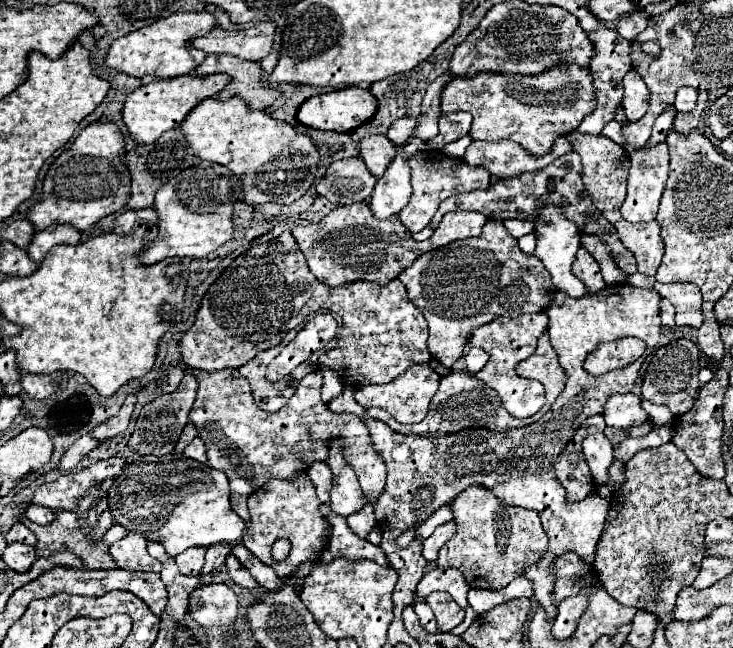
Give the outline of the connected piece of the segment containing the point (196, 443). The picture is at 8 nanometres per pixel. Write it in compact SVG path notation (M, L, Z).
M195 438L195 440L185 448L185 456L193 458L193 460L197 460L197 462L201 462L201 464L207 464L207 448L205 448L205 444L203 444L199 438Z

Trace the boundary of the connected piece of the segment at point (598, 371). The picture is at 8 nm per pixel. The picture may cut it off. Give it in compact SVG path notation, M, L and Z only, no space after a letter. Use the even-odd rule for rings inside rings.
M621 338L615 342L607 342L597 346L587 358L585 358L585 372L591 376L601 376L605 372L623 368L631 362L635 362L645 352L645 342L637 338Z

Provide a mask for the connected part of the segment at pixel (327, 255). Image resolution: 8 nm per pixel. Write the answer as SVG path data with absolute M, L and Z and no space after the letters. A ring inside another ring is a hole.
M361 202L335 208L317 224L309 224L305 228L297 226L293 228L293 236L303 256L307 258L307 266L315 274L315 278L335 288L339 284L349 284L357 280L389 284L389 280L395 280L421 254L441 248L453 240L479 236L485 222L487 218L479 212L449 212L443 216L443 222L437 226L429 240L417 242L411 238L411 234L397 216L379 220L373 216L369 204Z

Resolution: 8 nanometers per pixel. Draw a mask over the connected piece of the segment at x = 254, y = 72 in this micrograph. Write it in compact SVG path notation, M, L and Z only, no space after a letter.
M209 54L205 58L205 62L195 70L195 74L199 74L199 76L217 74L217 72L231 76L231 82L219 94L221 100L239 96L239 98L245 98L251 108L265 110L271 104L275 104L275 100L281 98L281 92L277 92L275 88L265 88L261 84L263 70L261 70L259 62L241 60L241 58L229 56L229 54Z

